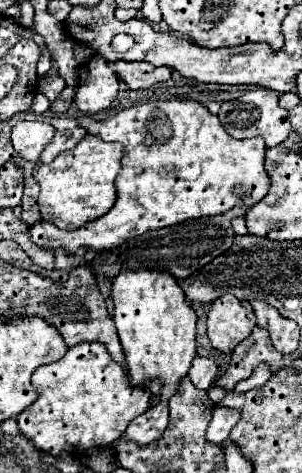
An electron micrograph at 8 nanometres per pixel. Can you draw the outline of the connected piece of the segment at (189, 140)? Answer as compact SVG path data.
M175 98L175 100L165 100L165 102L139 104L139 106L121 110L103 122L95 122L91 118L79 118L79 124L89 134L101 136L103 140L113 140L113 142L123 144L121 170L119 170L117 180L115 180L117 202L105 216L101 216L99 220L89 222L87 226L81 226L79 230L73 230L73 232L59 230L51 222L33 224L29 230L31 240L47 250L63 248L69 254L75 254L81 246L93 248L99 252L111 250L111 248L121 246L129 238L141 236L147 230L173 226L173 224L189 220L189 218L223 214L235 206L253 206L255 202L261 202L261 198L269 192L271 180L269 180L269 174L265 172L265 166L263 166L265 140L259 136L251 138L251 140L231 138L225 132L225 128L221 126L219 118L195 100Z

